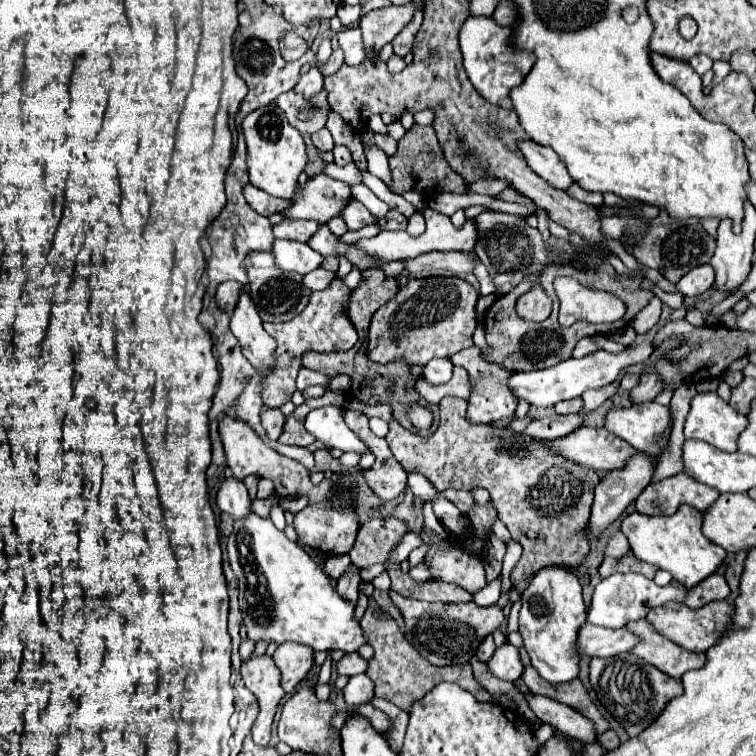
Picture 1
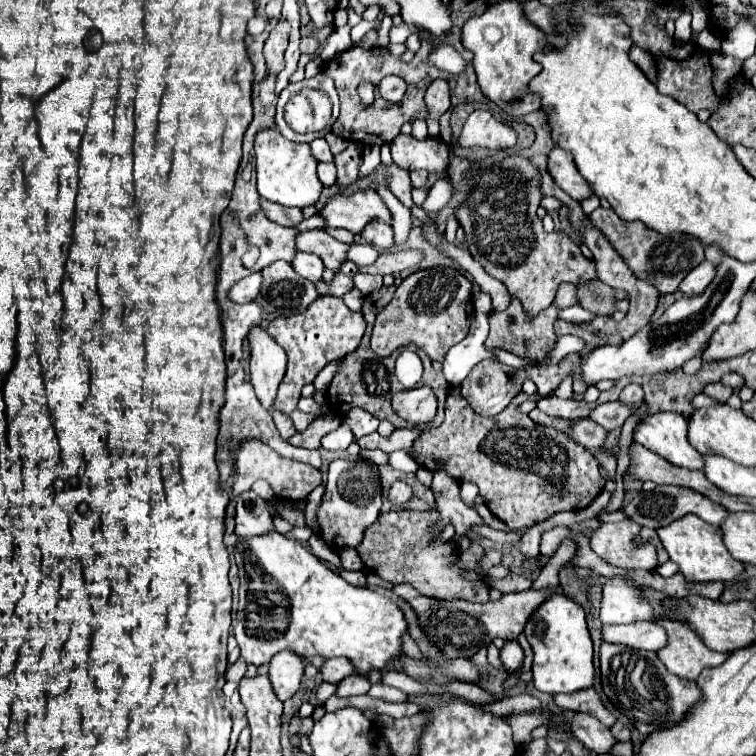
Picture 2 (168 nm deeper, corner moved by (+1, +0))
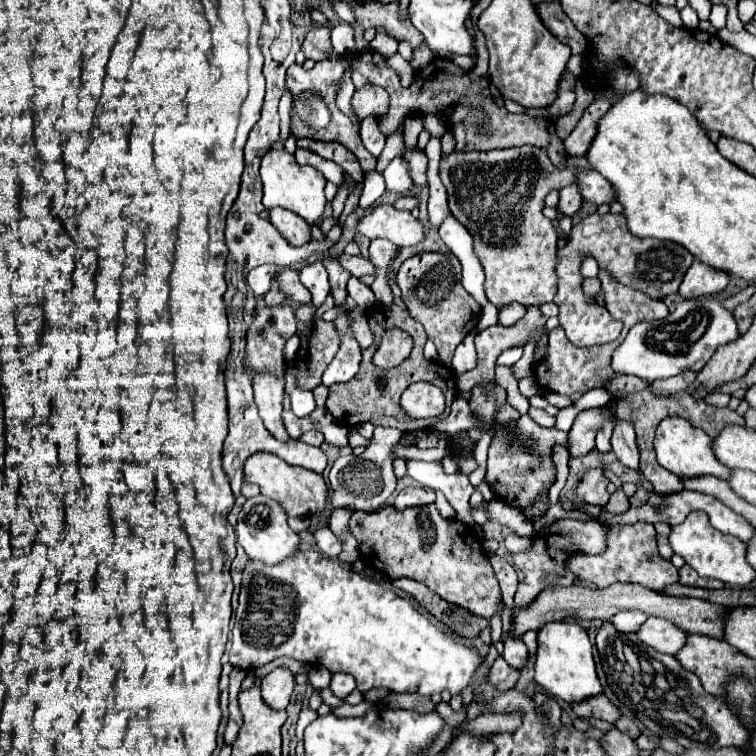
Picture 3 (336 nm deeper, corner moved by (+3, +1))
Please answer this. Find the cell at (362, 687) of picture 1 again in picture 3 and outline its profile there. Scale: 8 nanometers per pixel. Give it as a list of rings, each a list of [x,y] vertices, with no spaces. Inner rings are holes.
[[[334,673],[332,675],[332,681],[330,681],[330,691],[336,695],[336,697],[346,697],[350,695],[352,691],[356,689],[356,681],[354,677],[346,675],[346,673]]]

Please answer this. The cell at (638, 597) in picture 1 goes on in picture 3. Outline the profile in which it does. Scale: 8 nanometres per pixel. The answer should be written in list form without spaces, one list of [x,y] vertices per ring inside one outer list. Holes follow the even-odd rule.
[[[631,611],[619,612],[612,619],[610,623],[618,629],[618,631],[626,631],[626,633],[634,633],[634,629],[639,629],[642,623],[646,621],[648,616],[640,611],[638,615],[631,615]]]

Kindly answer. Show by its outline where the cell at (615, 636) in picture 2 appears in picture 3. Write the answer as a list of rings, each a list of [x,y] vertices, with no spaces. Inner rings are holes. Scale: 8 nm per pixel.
[[[648,617],[646,623],[642,623],[642,627],[636,631],[636,637],[648,647],[668,655],[676,655],[686,643],[686,631],[658,617]]]

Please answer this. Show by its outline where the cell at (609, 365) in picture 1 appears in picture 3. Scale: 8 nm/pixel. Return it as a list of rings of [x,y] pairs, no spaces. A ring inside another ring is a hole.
[[[720,295],[682,299],[678,307],[664,319],[636,323],[624,343],[612,355],[612,371],[636,375],[644,381],[668,379],[682,371],[700,371],[708,359],[714,355],[718,345],[730,343],[738,337],[736,319],[730,309],[724,307],[724,299]]]

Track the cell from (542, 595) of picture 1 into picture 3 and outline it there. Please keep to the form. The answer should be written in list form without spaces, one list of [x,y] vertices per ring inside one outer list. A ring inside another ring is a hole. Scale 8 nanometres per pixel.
[[[550,621],[538,629],[538,651],[534,663],[534,681],[552,697],[564,699],[566,703],[582,701],[586,697],[598,695],[602,685],[596,675],[594,659],[592,659],[592,645],[588,633],[574,621]]]

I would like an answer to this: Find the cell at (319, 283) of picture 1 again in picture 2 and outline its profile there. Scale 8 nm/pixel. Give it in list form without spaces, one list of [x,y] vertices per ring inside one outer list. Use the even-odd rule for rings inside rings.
[[[336,274],[332,284],[318,282],[316,288],[318,288],[318,294],[322,294],[322,296],[326,296],[326,294],[332,294],[332,296],[344,296],[346,292],[350,292],[350,290],[354,288],[354,280],[352,280],[350,276],[346,276],[346,274]]]

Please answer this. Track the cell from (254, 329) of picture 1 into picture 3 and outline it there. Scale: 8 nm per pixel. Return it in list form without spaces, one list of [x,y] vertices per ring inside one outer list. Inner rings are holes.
[[[256,373],[252,379],[254,401],[258,405],[260,417],[270,433],[280,441],[288,441],[288,433],[282,425],[282,397],[284,397],[284,375],[276,377],[272,373]]]

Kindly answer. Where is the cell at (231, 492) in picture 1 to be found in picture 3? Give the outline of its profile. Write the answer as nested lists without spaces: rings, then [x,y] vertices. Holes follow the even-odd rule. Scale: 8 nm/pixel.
[[[264,495],[246,499],[242,511],[238,513],[236,537],[250,559],[260,559],[266,563],[278,563],[286,559],[290,553],[298,551],[298,535],[288,527],[286,511],[274,499],[268,499]]]

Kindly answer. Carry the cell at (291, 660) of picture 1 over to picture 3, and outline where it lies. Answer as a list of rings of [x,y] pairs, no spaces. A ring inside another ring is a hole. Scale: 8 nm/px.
[[[276,667],[262,679],[262,699],[272,709],[286,709],[294,685],[294,673],[288,667]]]

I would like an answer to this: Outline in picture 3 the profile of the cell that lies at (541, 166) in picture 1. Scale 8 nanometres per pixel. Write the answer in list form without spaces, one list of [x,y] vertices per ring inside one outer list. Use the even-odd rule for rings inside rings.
[[[576,167],[574,177],[576,177],[576,185],[580,187],[580,195],[584,201],[600,205],[600,203],[612,203],[616,199],[612,185],[600,173]]]

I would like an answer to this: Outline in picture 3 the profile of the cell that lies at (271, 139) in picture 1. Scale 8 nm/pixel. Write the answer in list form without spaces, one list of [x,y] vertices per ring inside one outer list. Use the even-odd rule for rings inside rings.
[[[270,149],[262,157],[260,177],[262,177],[262,191],[264,191],[262,203],[266,209],[284,207],[288,211],[294,211],[308,223],[320,221],[324,205],[326,205],[326,197],[324,197],[326,179],[322,173],[318,173],[318,169],[314,169],[310,165],[298,165],[296,157],[292,153],[288,153],[286,149]]]

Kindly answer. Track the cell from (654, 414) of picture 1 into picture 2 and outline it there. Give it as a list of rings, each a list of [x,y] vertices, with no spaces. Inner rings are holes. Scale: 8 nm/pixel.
[[[658,412],[654,416],[648,416],[644,422],[640,422],[634,438],[644,448],[680,468],[704,468],[702,454],[696,452],[694,446],[690,446],[688,442],[688,420],[682,414]]]

